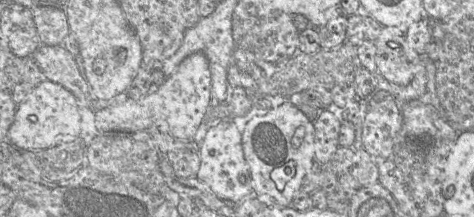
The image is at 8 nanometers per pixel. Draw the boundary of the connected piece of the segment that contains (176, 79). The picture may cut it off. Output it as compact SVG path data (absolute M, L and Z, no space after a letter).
M201 52L193 53L189 55L188 57L186 57L180 63L177 70L171 76L169 76L161 86L158 87L157 91L150 92L146 96L140 99L128 98L127 100L125 100L124 102L120 104L106 106L104 108L98 109L95 113L95 126L100 133L134 133L134 132L148 130L148 129L166 128L167 132L169 132L175 140L181 140L181 141L193 140L197 132L197 129L203 122L207 111L211 107L211 84L212 84L211 72L210 72L209 62L208 62L207 57Z

